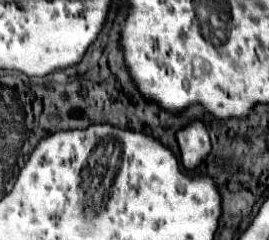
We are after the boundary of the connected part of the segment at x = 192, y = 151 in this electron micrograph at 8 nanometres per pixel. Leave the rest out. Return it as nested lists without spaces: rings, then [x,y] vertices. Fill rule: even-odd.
[[[192,120],[184,128],[180,128],[176,132],[176,140],[180,146],[182,164],[186,168],[196,168],[210,152],[210,138],[202,120]]]

